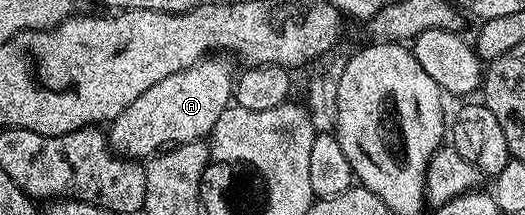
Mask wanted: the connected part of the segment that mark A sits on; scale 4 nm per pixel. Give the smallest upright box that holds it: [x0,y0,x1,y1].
[107,55,235,159]

